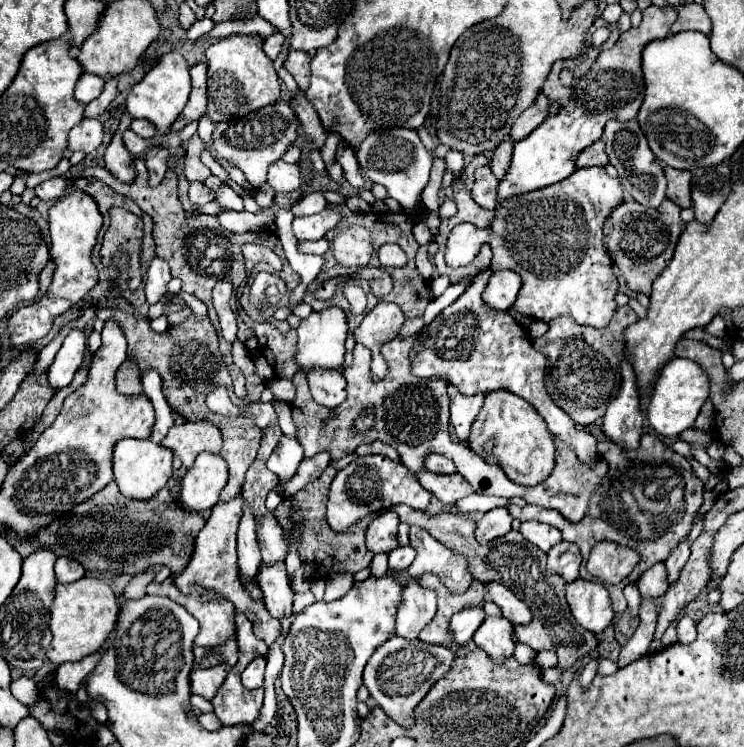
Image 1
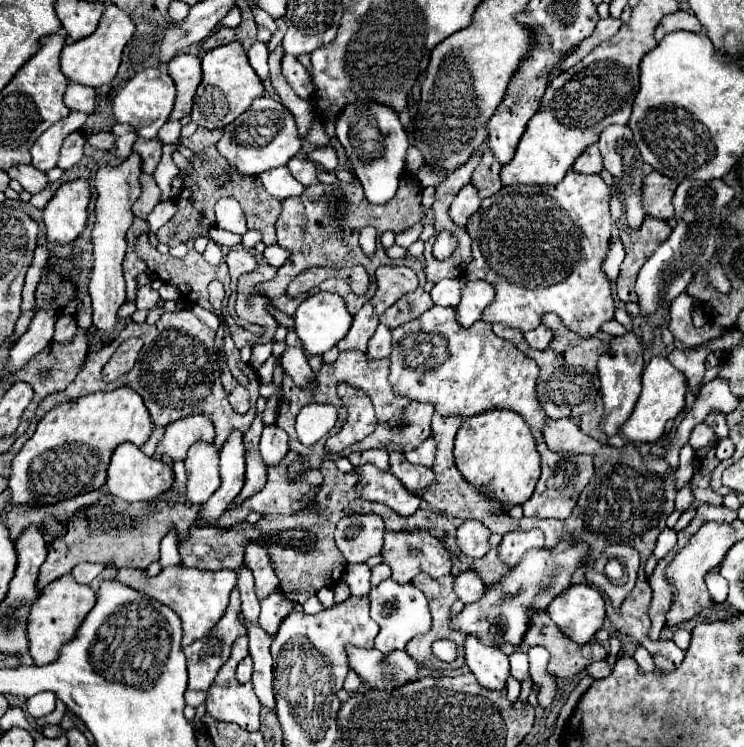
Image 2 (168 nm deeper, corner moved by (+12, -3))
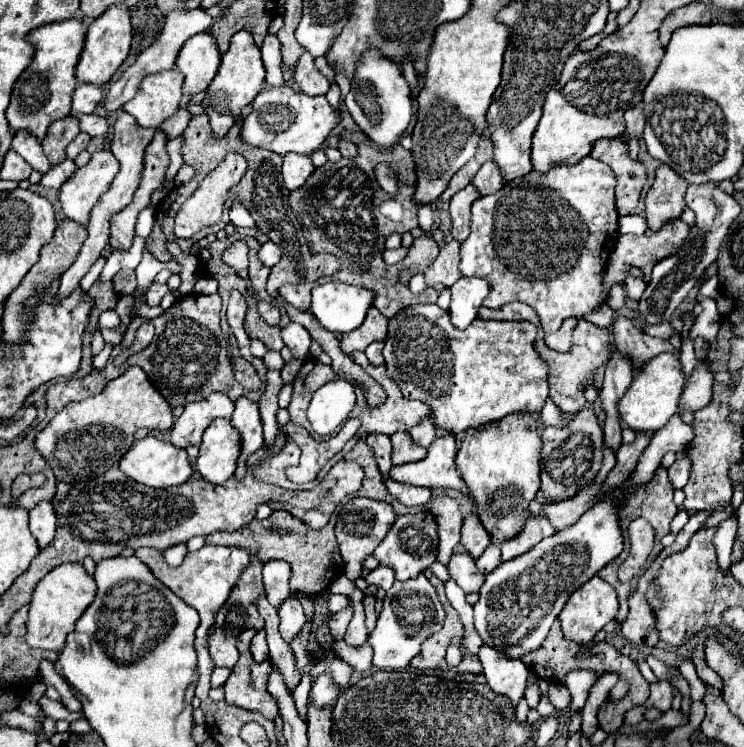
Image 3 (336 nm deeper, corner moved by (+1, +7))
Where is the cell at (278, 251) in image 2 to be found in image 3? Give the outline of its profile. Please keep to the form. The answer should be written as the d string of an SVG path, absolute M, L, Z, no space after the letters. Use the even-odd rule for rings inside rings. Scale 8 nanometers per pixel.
M265 242L261 248L259 248L259 254L257 254L257 258L259 258L259 262L263 264L263 266L275 266L277 262L279 262L279 258L281 258L281 248L277 246L277 244L271 244L271 242Z

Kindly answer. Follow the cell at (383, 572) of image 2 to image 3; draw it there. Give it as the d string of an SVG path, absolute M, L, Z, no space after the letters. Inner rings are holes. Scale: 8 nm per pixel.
M377 566L375 570L371 570L371 574L365 578L369 584L375 584L383 590L389 590L395 582L395 572L391 568L383 568L383 566Z

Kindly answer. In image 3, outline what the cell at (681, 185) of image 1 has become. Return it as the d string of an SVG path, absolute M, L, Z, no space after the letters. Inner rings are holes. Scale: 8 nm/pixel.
M661 164L655 174L655 182L645 196L645 220L649 230L661 230L663 224L681 218L685 212L685 190L687 180L683 180L675 170Z

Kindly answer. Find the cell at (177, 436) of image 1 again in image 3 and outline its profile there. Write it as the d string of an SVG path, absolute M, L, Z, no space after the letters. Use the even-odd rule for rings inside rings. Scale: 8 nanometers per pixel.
M213 392L201 402L191 402L185 406L185 412L175 420L171 430L171 444L177 448L199 446L205 428L215 418L231 418L233 414L233 400L229 400L221 392Z

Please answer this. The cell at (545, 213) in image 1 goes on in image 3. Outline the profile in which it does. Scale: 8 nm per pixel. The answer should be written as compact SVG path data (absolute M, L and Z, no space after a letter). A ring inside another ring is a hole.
M585 156L579 164L555 166L545 174L529 172L523 178L515 178L515 180L503 184L503 188L499 192L477 198L473 202L471 222L469 222L469 238L465 242L461 242L461 264L459 264L461 276L479 276L479 278L485 278L489 282L491 292L487 294L487 300L483 300L483 306L501 308L501 306L505 306L509 302L515 302L515 300L523 302L523 304L529 304L537 312L537 316L541 320L541 326L543 326L543 332L551 334L561 326L561 322L565 318L569 318L569 316L581 318L583 314L589 314L589 312L597 310L601 304L605 304L607 298L603 298L603 294L601 294L601 278L603 278L603 270L607 266L607 260L609 260L609 256L611 256L611 252L617 244L617 238L619 238L617 220L619 220L619 214L617 214L617 208L615 208L615 174L607 164L603 164L603 162L599 162L591 156Z

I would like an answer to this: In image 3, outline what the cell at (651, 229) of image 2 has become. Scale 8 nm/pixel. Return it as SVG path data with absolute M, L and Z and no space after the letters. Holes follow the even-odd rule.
M677 218L677 220L671 220L667 222L659 232L651 232L647 230L643 236L633 236L633 234L625 234L625 236L619 236L617 244L615 244L615 250L611 254L611 260L609 260L609 266L605 270L605 276L603 276L603 288L605 290L611 290L613 284L623 284L625 276L639 276L643 278L645 282L651 280L651 270L653 266L667 258L667 256L673 256L675 252L679 252L679 248L683 246L683 240L687 238L687 232L689 232L689 226Z

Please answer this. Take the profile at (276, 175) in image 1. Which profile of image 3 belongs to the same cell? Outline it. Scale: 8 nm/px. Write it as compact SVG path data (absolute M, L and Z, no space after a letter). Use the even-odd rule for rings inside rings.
M285 154L283 156L283 170L281 172L283 172L283 180L285 180L287 190L301 188L313 170L315 170L315 166L309 156L301 156L301 154Z

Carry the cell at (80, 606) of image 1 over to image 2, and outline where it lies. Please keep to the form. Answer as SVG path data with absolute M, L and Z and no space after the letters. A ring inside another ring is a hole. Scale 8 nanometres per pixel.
M66 574L54 582L50 582L36 604L30 610L28 618L28 640L30 640L30 656L34 658L36 666L46 666L56 662L56 654L60 654L60 646L64 642L70 642L76 638L76 630L80 628L80 622L88 616L92 606L96 604L96 594L90 586L74 582L72 574Z

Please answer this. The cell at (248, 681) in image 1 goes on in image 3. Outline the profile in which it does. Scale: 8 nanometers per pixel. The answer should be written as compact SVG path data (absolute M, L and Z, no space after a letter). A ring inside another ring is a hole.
M259 630L253 640L251 640L251 654L257 662L263 662L269 658L269 650L267 650L267 640L265 640L265 632Z

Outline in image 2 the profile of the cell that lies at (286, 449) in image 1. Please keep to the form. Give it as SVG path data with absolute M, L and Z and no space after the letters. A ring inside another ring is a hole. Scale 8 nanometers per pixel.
M266 426L260 438L260 456L266 466L276 466L288 452L288 434L278 426Z

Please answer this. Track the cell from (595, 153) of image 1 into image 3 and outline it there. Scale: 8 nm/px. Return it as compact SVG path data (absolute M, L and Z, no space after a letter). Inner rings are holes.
M599 140L591 156L595 160L609 164L617 176L615 204L619 216L633 214L639 204L641 190L647 182L645 164L629 158L629 146L623 140Z

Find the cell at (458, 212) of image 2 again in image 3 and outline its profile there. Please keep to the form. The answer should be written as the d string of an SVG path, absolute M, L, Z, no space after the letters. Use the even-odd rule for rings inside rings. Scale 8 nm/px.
M473 184L459 190L451 202L449 202L449 214L451 214L451 236L457 242L463 242L469 236L469 212L471 204L479 198Z

